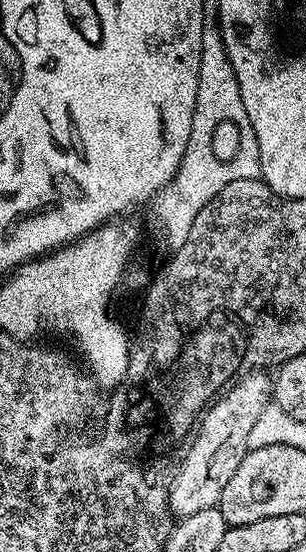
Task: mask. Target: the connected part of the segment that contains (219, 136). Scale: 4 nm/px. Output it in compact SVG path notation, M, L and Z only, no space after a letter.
M204 27L201 38L201 62L197 74L197 100L193 106L192 126L189 130L189 140L185 146L185 154L181 158L175 177L171 179L159 195L154 197L155 204L155 228L159 231L159 240L167 247L174 250L185 246L185 238L189 238L189 226L193 226L197 214L229 186L229 182L241 182L242 180L254 180L259 176L259 151L257 150L257 138L253 134L253 126L249 122L249 114L245 114L245 102L241 102L241 86L237 86L237 74L233 74L233 68L229 62L229 56L225 50L223 35L218 27Z

